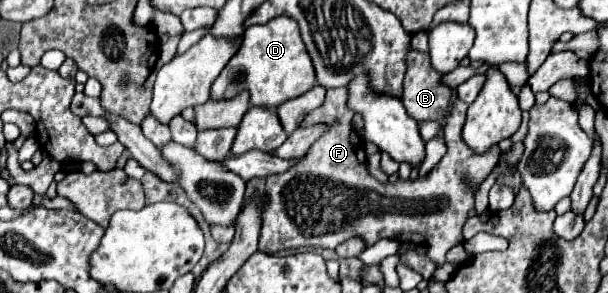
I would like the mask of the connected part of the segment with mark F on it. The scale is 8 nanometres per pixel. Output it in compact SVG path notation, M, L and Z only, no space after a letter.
M331 88L327 90L325 102L311 110L299 126L311 126L311 124L327 124L329 130L325 136L319 136L315 144L309 148L309 152L287 172L283 174L271 174L267 178L255 178L247 182L247 196L243 200L243 208L247 200L261 196L263 198L263 224L258 243L258 249L265 254L275 254L285 248L297 248L297 246L323 246L323 248L337 248L341 242L359 236L365 246L373 246L381 238L391 238L397 242L407 244L423 244L427 246L427 256L433 258L439 266L445 262L445 254L449 248L463 244L463 224L467 220L467 212L473 208L473 190L471 186L479 186L487 174L497 166L497 152L499 148L493 146L487 154L471 154L471 150L465 146L461 138L461 130L465 124L469 104L463 100L455 100L449 120L445 122L445 144L449 144L447 154L441 158L441 162L427 174L427 178L419 178L415 182L397 180L393 184L379 184L369 172L367 172L367 158L363 152L365 142L359 140L357 130L353 128L353 112L347 108L347 88Z

